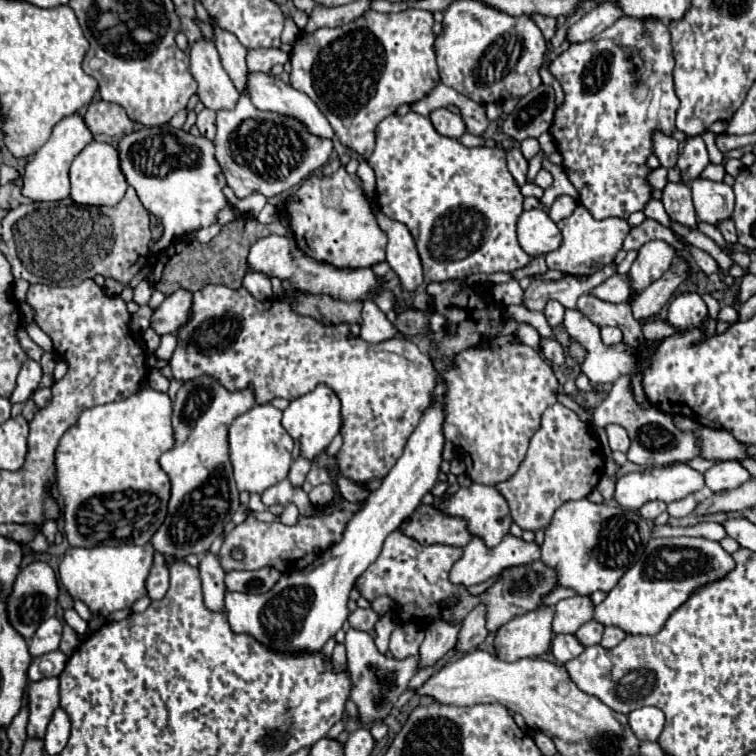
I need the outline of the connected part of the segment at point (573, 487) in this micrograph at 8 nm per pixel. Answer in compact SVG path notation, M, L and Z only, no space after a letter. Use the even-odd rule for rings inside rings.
M555 402L543 412L539 430L531 436L527 454L517 472L509 480L495 484L495 488L507 500L513 522L523 530L535 532L539 528L547 528L551 514L563 502L589 496L603 472L605 458L593 428L583 422L573 410Z

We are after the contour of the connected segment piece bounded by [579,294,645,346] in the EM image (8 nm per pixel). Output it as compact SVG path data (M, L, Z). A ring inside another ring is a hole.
M583 294L579 296L579 312L585 314L597 326L621 328L627 346L637 346L639 342L645 340L641 334L641 324L633 318L629 304L627 306L611 304L611 302L599 300L597 296Z

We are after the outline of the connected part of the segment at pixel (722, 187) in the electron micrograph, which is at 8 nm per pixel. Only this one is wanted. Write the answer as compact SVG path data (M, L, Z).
M695 178L691 184L693 204L697 218L707 224L717 224L723 218L731 218L735 206L735 196L731 186L725 182L713 182L705 178Z

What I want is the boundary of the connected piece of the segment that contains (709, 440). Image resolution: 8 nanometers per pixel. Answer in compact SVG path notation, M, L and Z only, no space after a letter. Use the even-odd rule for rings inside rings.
M673 416L673 424L679 430L683 430L683 432L695 434L697 446L701 450L699 456L705 458L705 460L725 462L725 460L743 460L743 458L749 458L745 444L739 442L735 436L727 434L725 430L703 428L695 420L685 418L685 416Z

